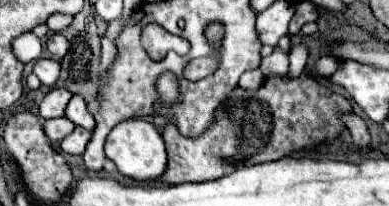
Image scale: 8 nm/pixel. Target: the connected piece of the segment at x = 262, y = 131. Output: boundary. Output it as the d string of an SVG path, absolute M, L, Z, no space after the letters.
M302 73L302 77L292 81L270 77L258 91L236 89L230 95L230 105L232 111L220 109L218 121L206 135L196 139L180 135L178 127L172 123L160 131L162 137L168 139L168 165L164 175L158 179L160 183L178 185L190 181L212 181L236 171L236 167L282 159L294 151L302 151L304 147L316 147L338 137L346 129L340 115L354 113L346 97L322 87L310 77L310 73Z

